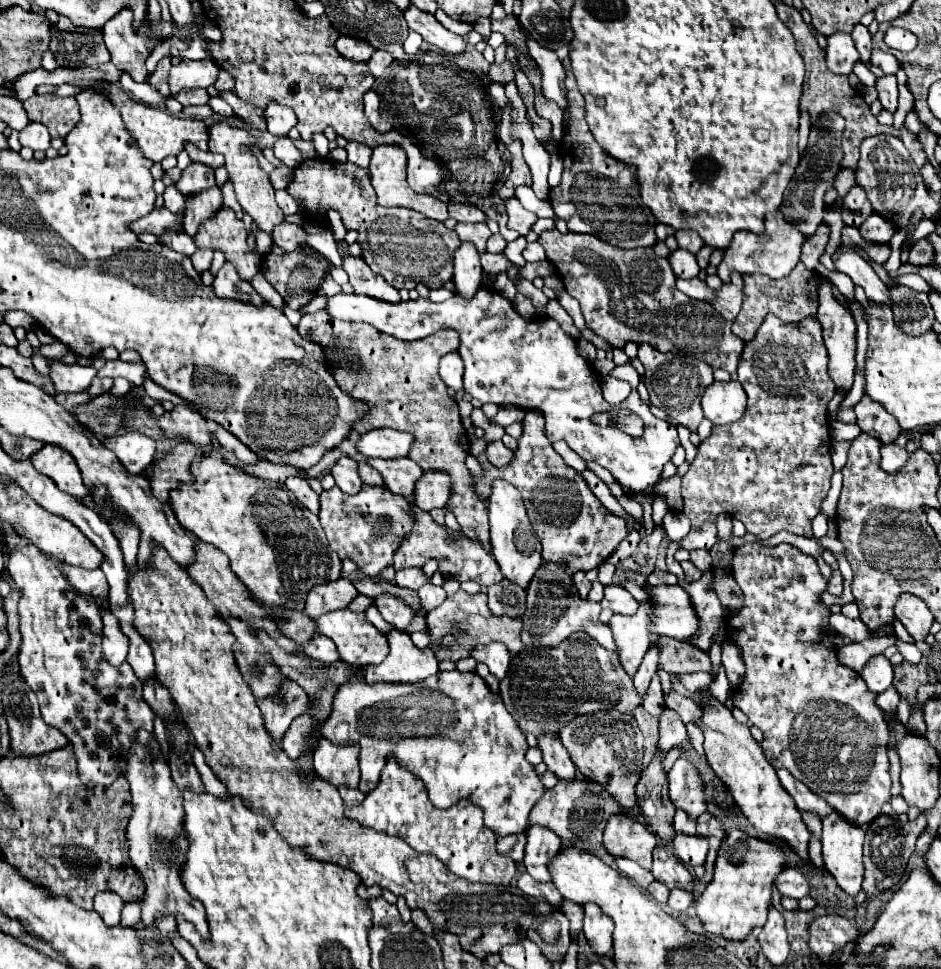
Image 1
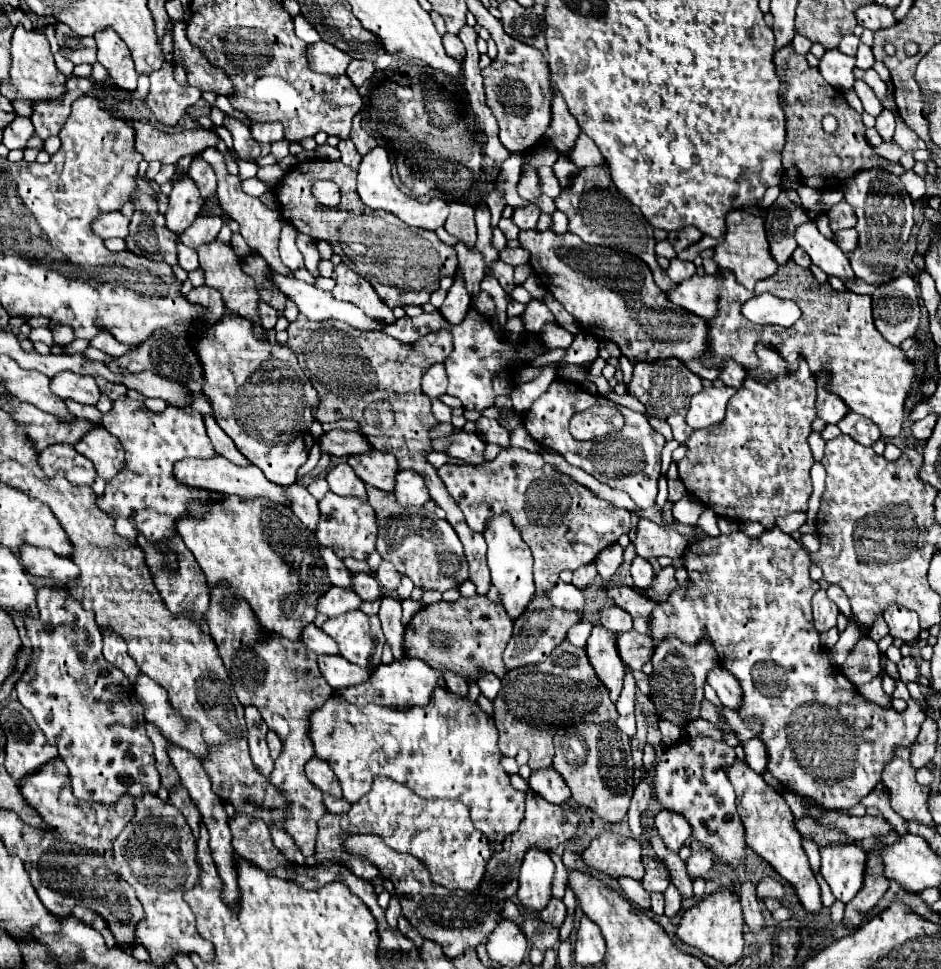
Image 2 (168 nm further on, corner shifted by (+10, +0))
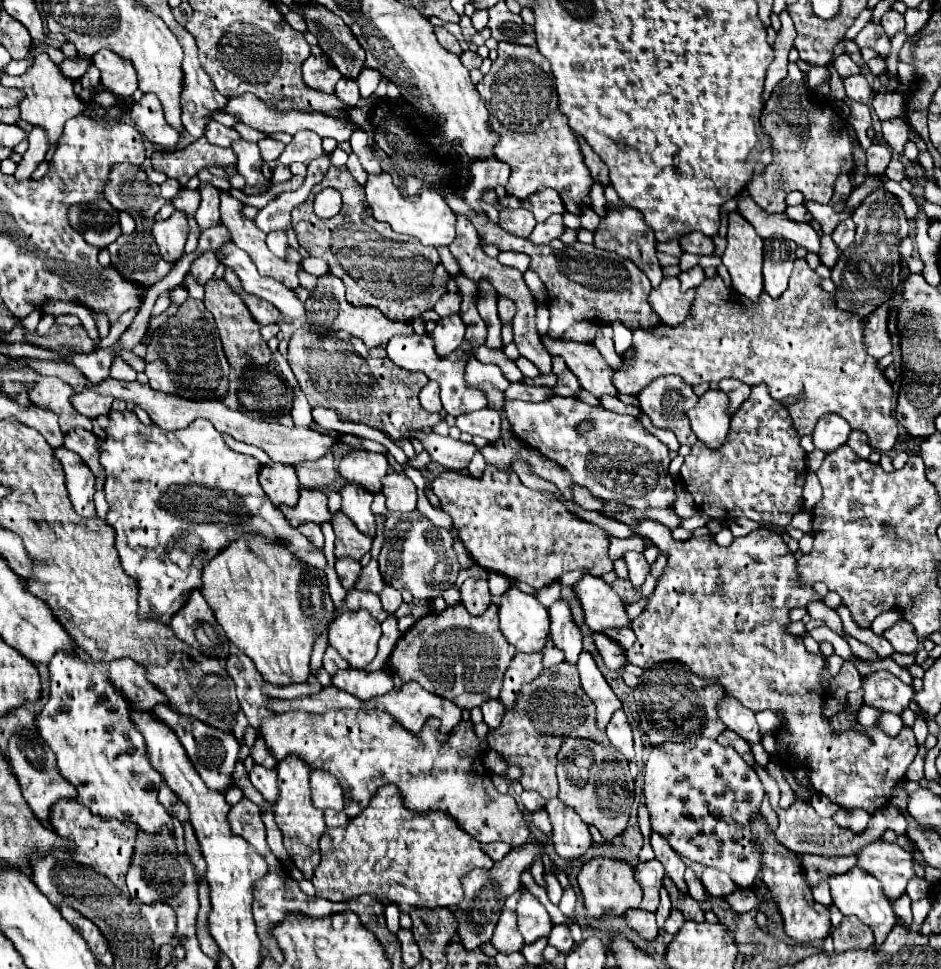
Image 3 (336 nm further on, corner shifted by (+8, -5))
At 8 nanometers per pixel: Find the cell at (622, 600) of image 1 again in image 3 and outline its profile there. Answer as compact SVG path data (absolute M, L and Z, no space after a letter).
M620 627L620 629L608 629L608 633L606 633L612 641L616 641L624 651L632 645L632 641L634 641L634 633L632 633L632 629L630 627Z

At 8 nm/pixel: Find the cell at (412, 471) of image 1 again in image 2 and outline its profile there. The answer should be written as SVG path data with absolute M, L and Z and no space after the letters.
M370 450L368 454L348 456L348 464L364 482L368 482L380 490L394 488L394 480L398 474L398 462L388 452Z

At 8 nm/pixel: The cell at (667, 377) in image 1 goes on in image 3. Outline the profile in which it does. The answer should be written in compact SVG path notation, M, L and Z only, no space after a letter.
M658 377L638 395L640 409L650 417L654 427L674 431L680 443L694 445L696 435L688 425L688 409L696 405L698 397L690 385L684 385L680 377Z

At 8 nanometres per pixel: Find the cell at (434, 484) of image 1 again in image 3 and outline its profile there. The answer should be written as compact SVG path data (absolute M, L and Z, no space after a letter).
M390 473L382 477L382 493L388 511L406 513L416 509L416 485L406 477L406 473Z

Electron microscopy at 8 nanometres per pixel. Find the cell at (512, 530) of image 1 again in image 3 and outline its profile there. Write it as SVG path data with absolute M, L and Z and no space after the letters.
M514 583L502 595L498 617L500 631L518 651L536 653L548 643L550 619L546 607L532 595L522 593Z

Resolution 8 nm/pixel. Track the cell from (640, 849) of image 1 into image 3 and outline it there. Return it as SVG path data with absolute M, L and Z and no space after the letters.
M596 857L578 873L578 885L584 897L586 915L600 919L602 915L624 915L628 909L634 909L640 905L640 885L634 881L634 871L626 861L614 861L614 859L602 859Z

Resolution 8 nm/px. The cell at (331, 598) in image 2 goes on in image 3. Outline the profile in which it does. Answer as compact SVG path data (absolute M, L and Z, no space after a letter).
M350 591L346 595L346 601L344 601L346 609L368 609L370 615L376 619L376 621L384 621L388 617L388 613L384 611L382 603L380 603L380 597L376 593L370 593L370 591Z

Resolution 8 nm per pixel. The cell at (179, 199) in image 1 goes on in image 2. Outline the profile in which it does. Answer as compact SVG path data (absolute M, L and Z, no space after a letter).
M176 236L176 246L178 246L178 258L180 258L180 266L184 268L184 270L196 270L198 268L198 254L196 254L196 250L190 250L188 246L184 246L182 242L180 242L180 238Z

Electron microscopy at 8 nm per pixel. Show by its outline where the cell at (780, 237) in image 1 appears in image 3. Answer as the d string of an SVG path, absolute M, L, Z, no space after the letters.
M728 215L728 247L722 261L732 277L732 287L750 301L758 301L762 293L762 239L752 225L740 215Z

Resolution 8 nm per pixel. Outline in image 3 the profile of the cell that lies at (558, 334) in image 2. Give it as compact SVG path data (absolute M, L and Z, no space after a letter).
M554 357L554 371L552 373L558 377L558 381L554 385L554 393L556 395L560 395L560 397L574 397L576 393L582 391L578 379L566 367L566 363L564 363L562 357Z

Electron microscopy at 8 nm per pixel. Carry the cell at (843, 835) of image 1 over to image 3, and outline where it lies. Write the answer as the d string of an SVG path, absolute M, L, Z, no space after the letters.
M854 867L852 871L844 873L844 877L832 877L832 881L828 881L828 883L830 883L830 889L832 889L834 905L840 909L840 913L842 915L856 915L864 925L868 925L874 931L874 945L878 949L878 945L886 939L886 935L896 925L896 915L892 911L892 905L884 897L878 881L872 875Z

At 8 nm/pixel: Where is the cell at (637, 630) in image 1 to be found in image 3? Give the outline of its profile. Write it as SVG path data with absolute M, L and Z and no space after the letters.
M586 651L580 653L578 673L580 673L580 685L582 685L584 693L596 705L596 725L598 725L598 729L606 729L608 721L612 719L612 713L622 707L620 699L614 695L614 691L610 689L610 685L604 679L604 675L596 667L592 655Z

